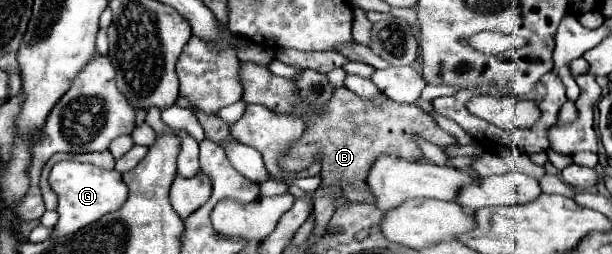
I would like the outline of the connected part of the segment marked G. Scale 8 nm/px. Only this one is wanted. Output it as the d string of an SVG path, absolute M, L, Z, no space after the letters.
M62 160L54 164L50 172L50 186L58 194L58 214L60 214L60 220L54 226L50 238L60 238L78 232L80 228L100 220L104 214L118 210L128 196L128 186L124 184L120 172L102 170L94 164L74 160Z

